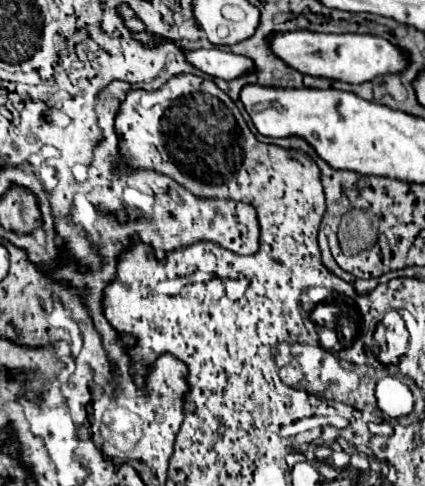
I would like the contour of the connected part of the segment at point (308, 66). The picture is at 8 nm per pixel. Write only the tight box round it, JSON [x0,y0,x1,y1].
[267,31,407,83]

